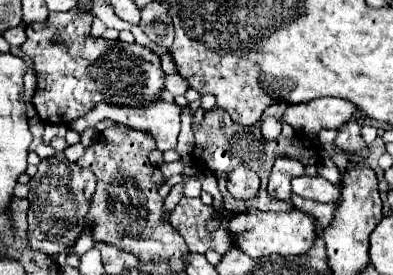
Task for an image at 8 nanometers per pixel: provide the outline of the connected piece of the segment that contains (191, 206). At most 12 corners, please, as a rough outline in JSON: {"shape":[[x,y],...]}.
{"shape":[[182,198],[170,214],[190,252],[216,250],[226,254],[232,246],[226,212],[216,232],[204,224],[214,210],[200,198]]}

